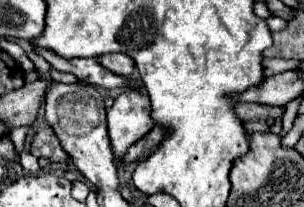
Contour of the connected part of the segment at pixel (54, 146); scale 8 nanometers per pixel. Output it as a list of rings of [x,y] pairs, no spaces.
[[[50,126],[40,128],[40,130],[36,132],[34,142],[32,142],[32,146],[30,146],[30,152],[32,152],[36,158],[44,156],[44,158],[48,158],[48,160],[52,160],[52,162],[70,162],[70,156],[62,150],[62,146],[60,146],[60,142],[58,142],[58,138],[54,136],[54,132],[52,132]]]

